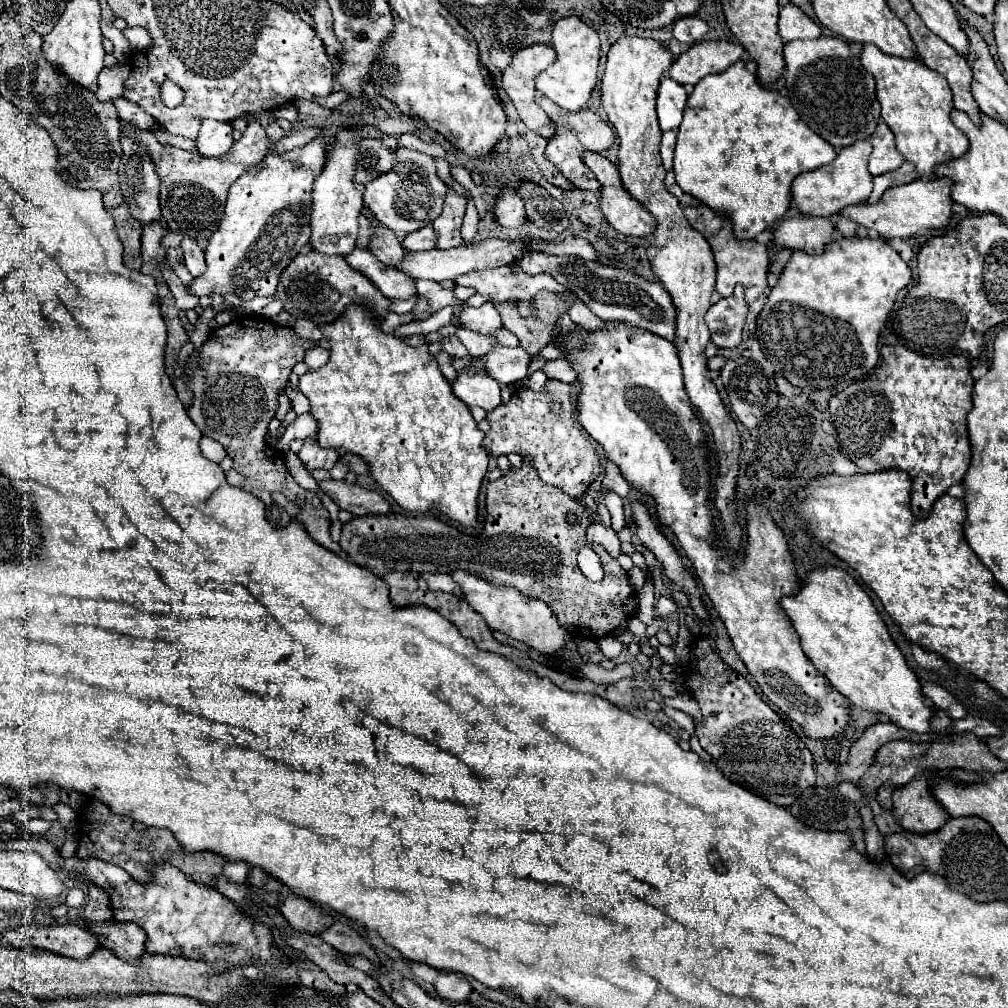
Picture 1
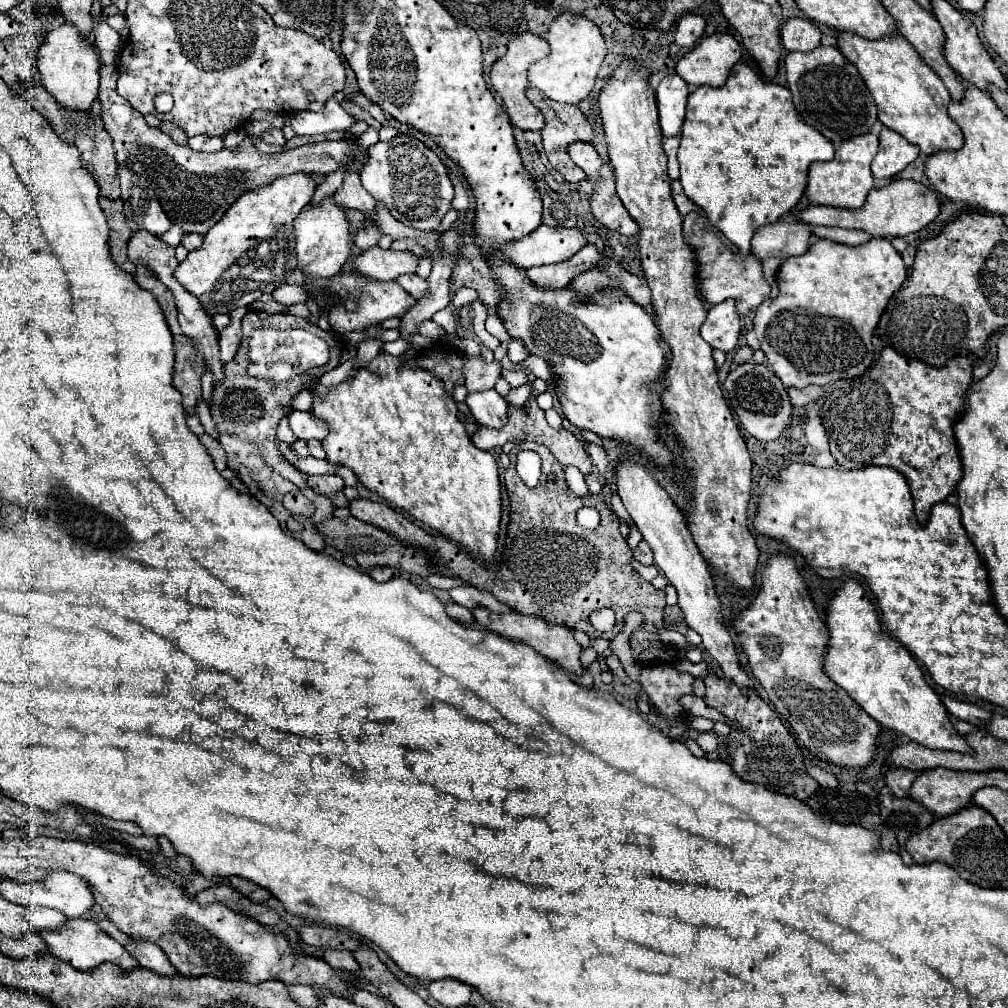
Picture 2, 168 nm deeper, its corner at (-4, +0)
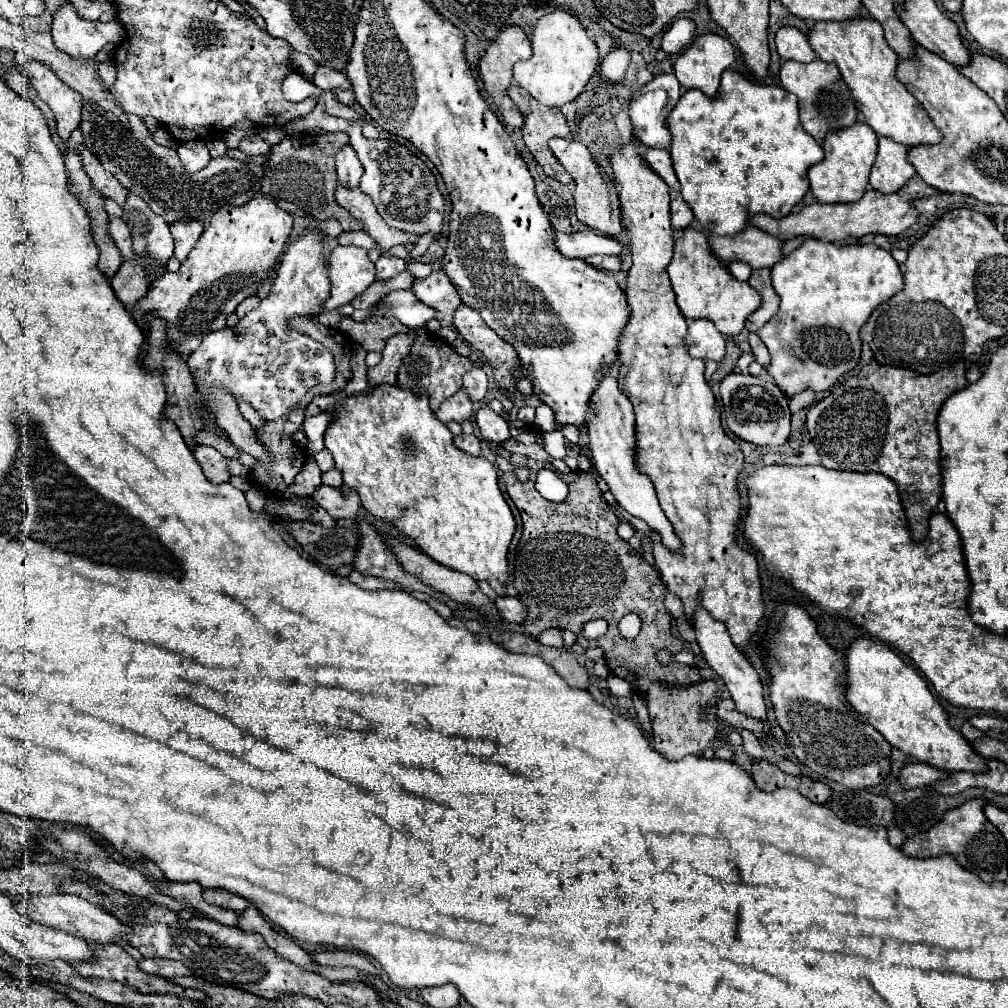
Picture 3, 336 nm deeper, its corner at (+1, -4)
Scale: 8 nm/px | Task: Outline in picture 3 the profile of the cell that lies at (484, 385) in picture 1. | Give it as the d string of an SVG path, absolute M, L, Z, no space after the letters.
M482 406L476 412L476 424L482 432L482 438L488 442L498 442L504 444L506 440L510 440L510 426L508 422L496 414L494 410L490 410L488 406Z

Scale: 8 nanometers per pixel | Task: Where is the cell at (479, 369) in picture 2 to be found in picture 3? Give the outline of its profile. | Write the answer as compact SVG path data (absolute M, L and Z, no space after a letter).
M460 390L452 398L444 400L444 404L440 404L440 408L436 410L436 416L440 422L448 424L452 420L454 422L466 422L466 420L470 420L472 412L474 412L472 400L466 396L464 390Z

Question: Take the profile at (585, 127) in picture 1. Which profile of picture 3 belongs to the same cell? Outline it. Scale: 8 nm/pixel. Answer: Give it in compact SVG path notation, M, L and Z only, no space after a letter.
M512 82L512 86L508 88L508 96L512 98L512 102L514 102L514 104L520 108L520 112L524 114L522 138L524 138L526 148L528 148L530 154L534 156L534 160L542 166L542 170L544 170L550 178L554 178L554 180L558 180L558 182L562 182L562 184L572 184L572 178L568 176L568 172L566 172L566 170L562 168L562 164L554 158L554 154L548 150L548 140L550 140L552 136L570 136L570 128L568 128L568 124L566 124L566 118L562 116L562 112L556 110L556 108L538 104L524 88L520 88L516 82Z

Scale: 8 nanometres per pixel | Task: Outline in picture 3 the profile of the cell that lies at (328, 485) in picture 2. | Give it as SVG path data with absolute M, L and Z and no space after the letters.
M318 486L318 490L312 494L312 498L330 512L336 520L342 520L346 516L356 516L360 510L360 498L356 492L350 492L348 496L342 494L342 490L332 486Z

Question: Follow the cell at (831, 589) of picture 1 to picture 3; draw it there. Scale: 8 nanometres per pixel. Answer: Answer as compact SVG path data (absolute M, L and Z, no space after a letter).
M858 638L850 644L846 668L846 698L888 742L916 760L946 772L988 772L988 764L978 756L970 742L948 724L944 708L934 700L922 676L892 652L886 644L872 638Z

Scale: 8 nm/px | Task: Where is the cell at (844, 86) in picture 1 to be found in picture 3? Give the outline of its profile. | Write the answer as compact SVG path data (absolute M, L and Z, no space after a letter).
M814 60L810 64L802 62L784 62L780 68L780 82L782 88L798 96L798 108L800 108L800 122L804 130L822 144L826 132L852 126L856 122L856 106L850 96L848 86L844 84L838 68L834 62L822 62Z

